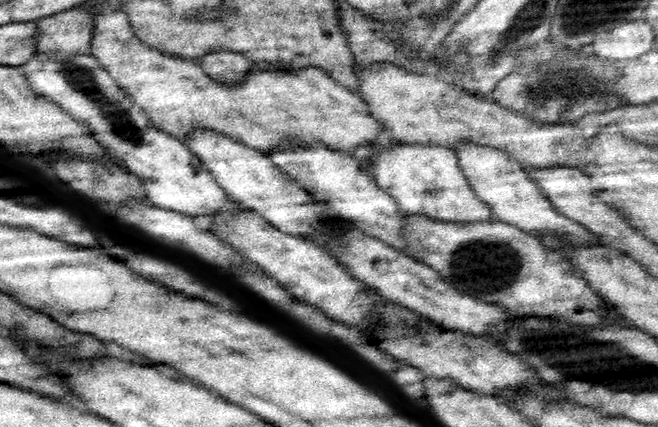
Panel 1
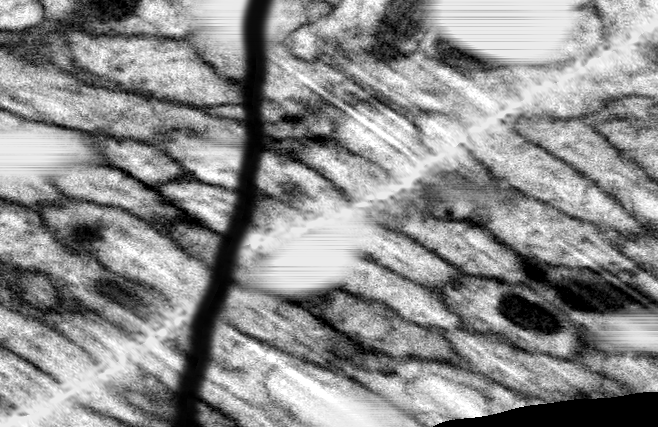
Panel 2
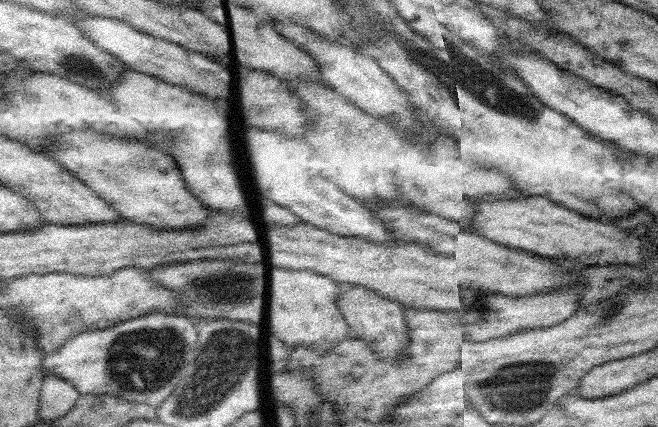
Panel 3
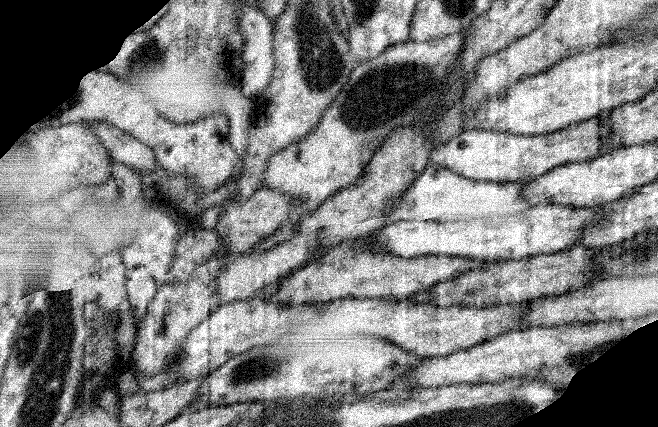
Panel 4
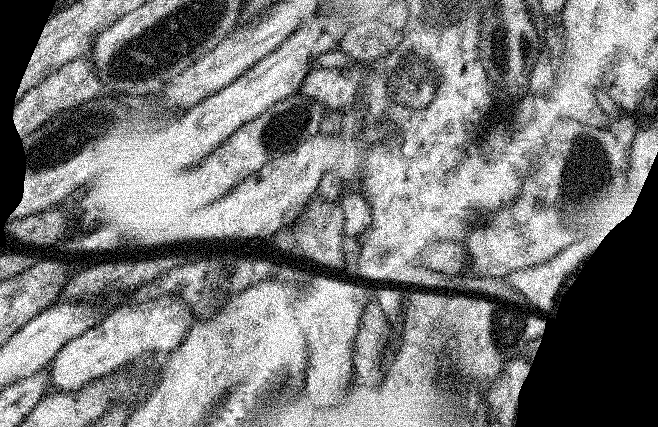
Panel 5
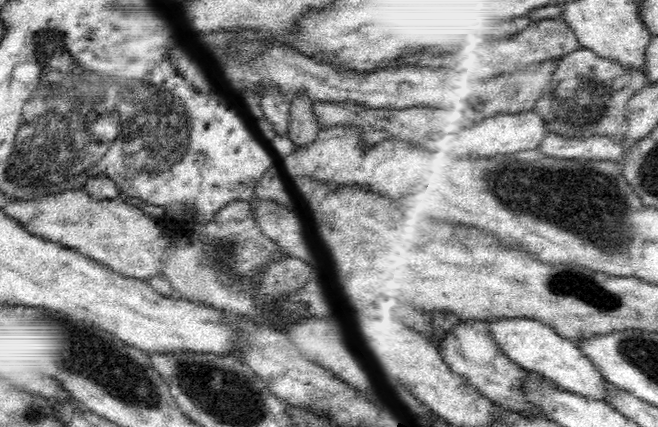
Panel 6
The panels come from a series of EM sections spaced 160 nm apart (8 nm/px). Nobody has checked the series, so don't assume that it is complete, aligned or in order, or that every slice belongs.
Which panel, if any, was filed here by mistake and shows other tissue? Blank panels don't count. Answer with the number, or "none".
none

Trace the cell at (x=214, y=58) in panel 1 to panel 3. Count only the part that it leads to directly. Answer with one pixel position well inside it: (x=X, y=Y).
(x=380, y=322)

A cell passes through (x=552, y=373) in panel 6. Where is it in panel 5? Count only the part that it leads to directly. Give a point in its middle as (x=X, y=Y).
(x=126, y=332)

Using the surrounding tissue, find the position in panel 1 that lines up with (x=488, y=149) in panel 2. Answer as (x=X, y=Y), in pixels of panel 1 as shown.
(x=535, y=219)

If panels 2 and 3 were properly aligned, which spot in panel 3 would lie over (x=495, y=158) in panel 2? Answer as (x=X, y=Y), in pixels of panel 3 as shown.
(x=137, y=225)

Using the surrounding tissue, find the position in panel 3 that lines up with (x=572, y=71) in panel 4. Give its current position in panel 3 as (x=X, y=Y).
(x=53, y=165)

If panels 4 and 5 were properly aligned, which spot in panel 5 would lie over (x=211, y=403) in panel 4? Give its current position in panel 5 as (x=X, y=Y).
(x=330, y=61)

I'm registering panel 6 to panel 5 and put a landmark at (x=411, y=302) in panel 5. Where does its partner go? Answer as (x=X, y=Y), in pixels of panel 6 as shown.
(x=354, y=76)

